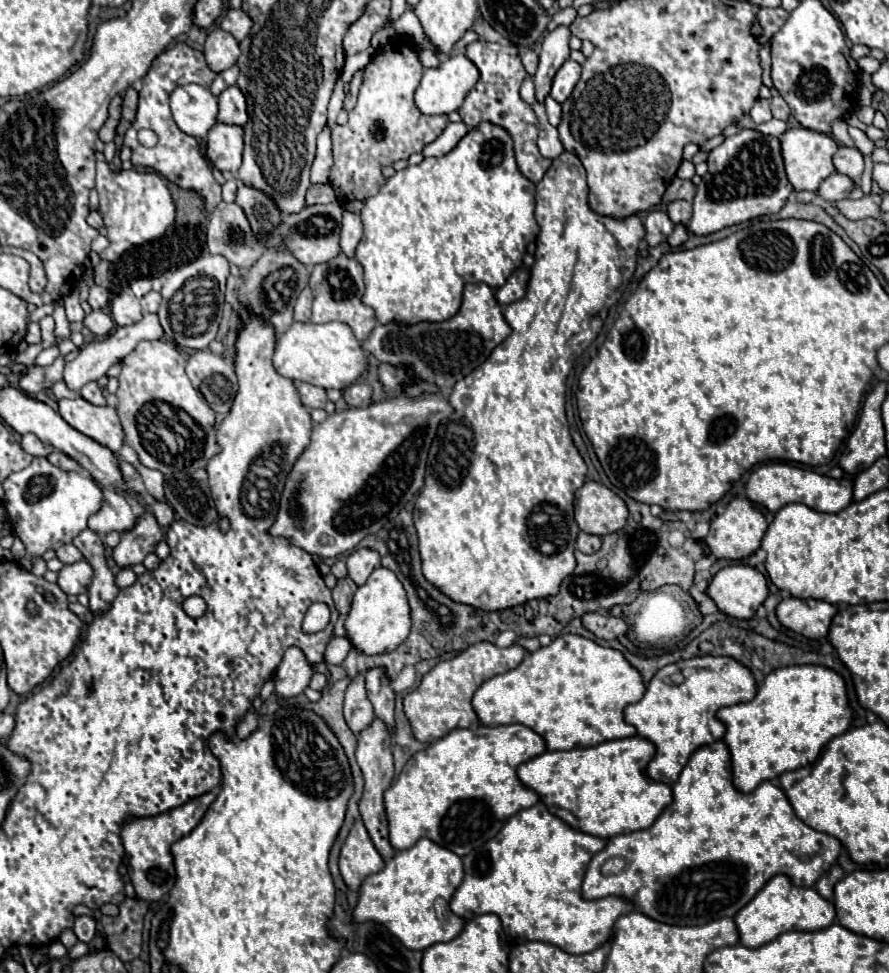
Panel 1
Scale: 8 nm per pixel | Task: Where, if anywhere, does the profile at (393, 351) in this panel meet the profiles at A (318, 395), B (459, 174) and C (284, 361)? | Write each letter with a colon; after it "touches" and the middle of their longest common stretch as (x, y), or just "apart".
A: apart
B: touches (448, 317)
C: touches (362, 349)

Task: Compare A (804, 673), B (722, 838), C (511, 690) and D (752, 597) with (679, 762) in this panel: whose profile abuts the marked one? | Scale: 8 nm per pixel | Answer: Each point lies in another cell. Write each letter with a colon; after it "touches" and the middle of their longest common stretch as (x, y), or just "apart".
A: touches (730, 705)
B: touches (690, 756)
C: touches (627, 706)
D: apart

